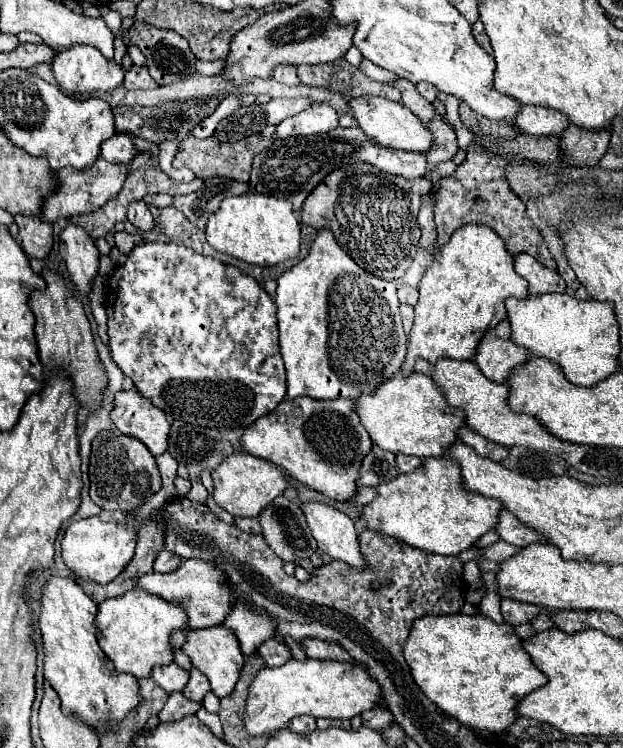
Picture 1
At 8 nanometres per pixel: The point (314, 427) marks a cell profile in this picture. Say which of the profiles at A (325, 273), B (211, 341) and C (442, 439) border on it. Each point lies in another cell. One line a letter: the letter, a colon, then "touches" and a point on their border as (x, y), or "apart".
A: touches (319, 399)
B: touches (264, 414)
C: touches (361, 423)

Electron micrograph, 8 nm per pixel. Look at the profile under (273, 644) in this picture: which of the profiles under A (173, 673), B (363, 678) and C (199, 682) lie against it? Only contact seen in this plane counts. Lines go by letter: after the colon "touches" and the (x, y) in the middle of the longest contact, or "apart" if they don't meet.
A: apart
B: touches (279, 665)
C: apart

